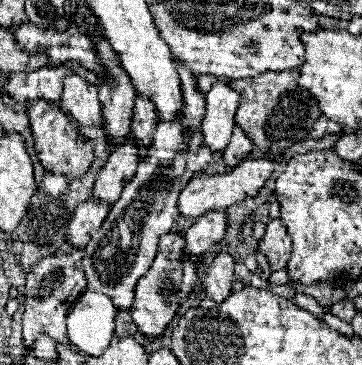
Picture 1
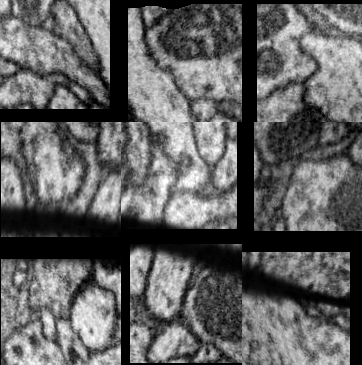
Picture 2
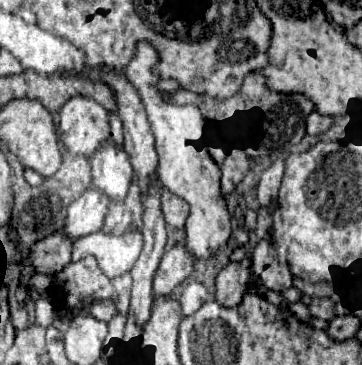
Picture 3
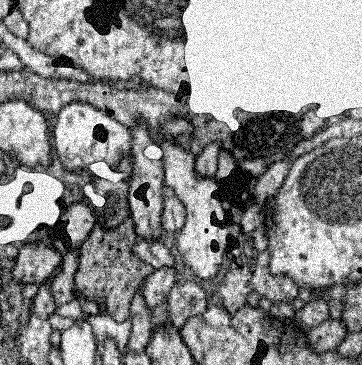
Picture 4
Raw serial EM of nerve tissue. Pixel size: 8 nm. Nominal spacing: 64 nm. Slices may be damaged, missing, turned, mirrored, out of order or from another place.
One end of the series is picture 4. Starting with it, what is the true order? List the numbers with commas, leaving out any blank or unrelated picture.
4, 3, 2, 1

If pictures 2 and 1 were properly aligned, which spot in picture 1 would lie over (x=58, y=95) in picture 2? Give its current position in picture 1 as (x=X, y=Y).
(x=71, y=90)

